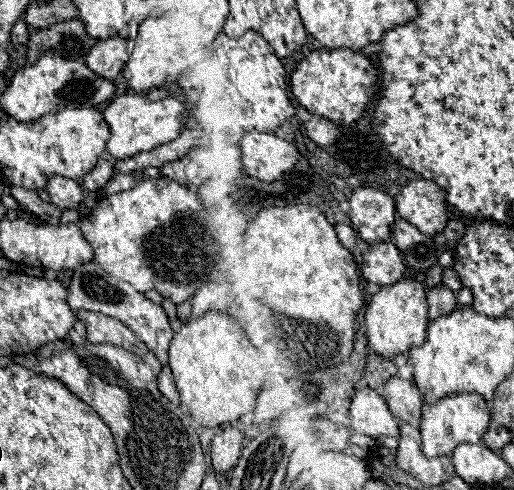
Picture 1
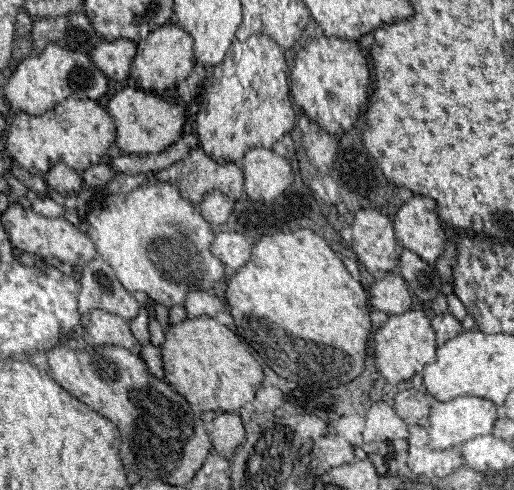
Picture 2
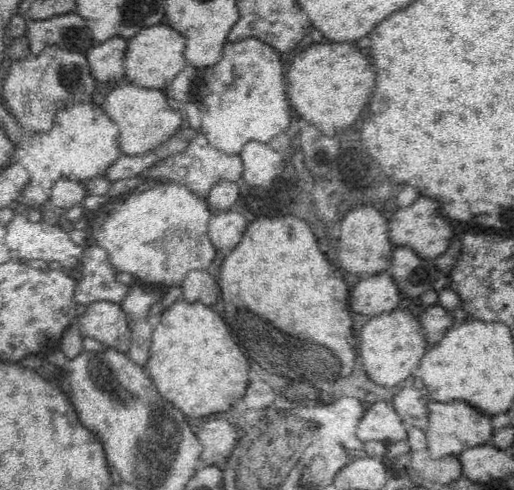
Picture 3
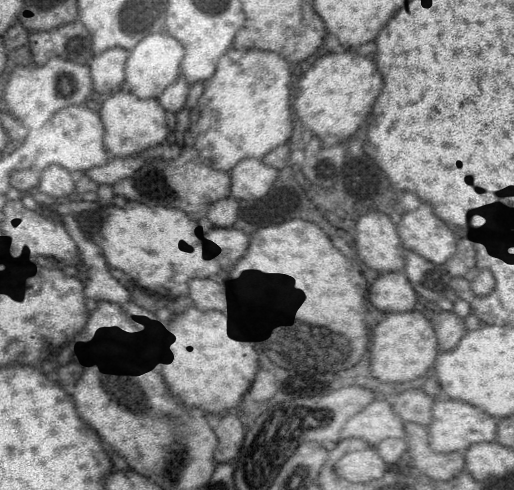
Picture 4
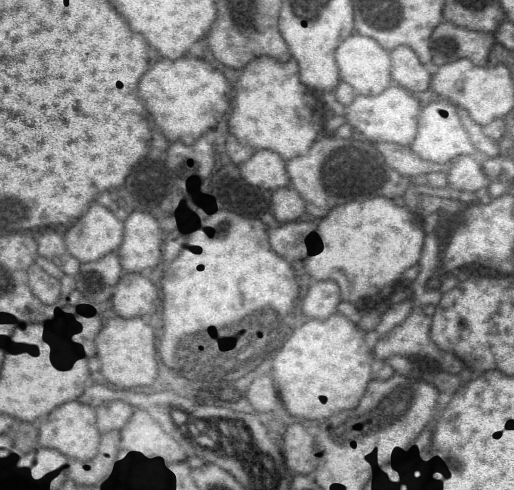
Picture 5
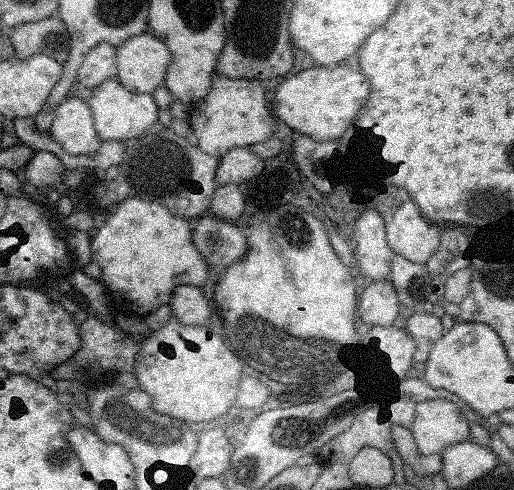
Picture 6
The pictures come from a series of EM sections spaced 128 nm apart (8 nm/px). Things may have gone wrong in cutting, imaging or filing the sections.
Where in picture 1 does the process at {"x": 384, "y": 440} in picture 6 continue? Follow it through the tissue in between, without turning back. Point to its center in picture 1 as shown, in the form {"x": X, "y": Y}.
{"x": 370, "y": 415}

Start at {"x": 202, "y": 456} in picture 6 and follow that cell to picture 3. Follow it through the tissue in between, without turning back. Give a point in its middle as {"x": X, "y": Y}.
{"x": 216, "y": 434}

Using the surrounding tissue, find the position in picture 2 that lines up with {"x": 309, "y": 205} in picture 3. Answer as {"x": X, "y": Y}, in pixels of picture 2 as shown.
{"x": 319, "y": 213}

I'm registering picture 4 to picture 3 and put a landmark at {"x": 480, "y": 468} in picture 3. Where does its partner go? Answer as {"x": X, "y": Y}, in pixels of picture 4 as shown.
{"x": 490, "y": 463}

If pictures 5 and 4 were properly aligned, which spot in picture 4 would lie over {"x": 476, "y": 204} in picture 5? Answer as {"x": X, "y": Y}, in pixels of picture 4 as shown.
{"x": 41, "y": 206}

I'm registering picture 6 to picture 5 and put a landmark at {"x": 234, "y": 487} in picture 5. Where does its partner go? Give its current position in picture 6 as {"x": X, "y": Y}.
{"x": 284, "y": 482}

